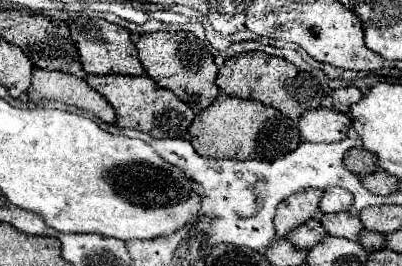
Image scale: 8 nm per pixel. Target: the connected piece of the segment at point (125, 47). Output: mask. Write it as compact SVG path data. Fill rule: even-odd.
M80 17L76 21L70 23L70 33L72 33L72 41L80 53L82 59L82 67L86 73L94 73L94 75L108 75L108 73L120 73L120 75L144 75L144 67L138 59L136 53L136 45L130 39L130 33L114 23L108 23L106 19L90 19L90 17Z

